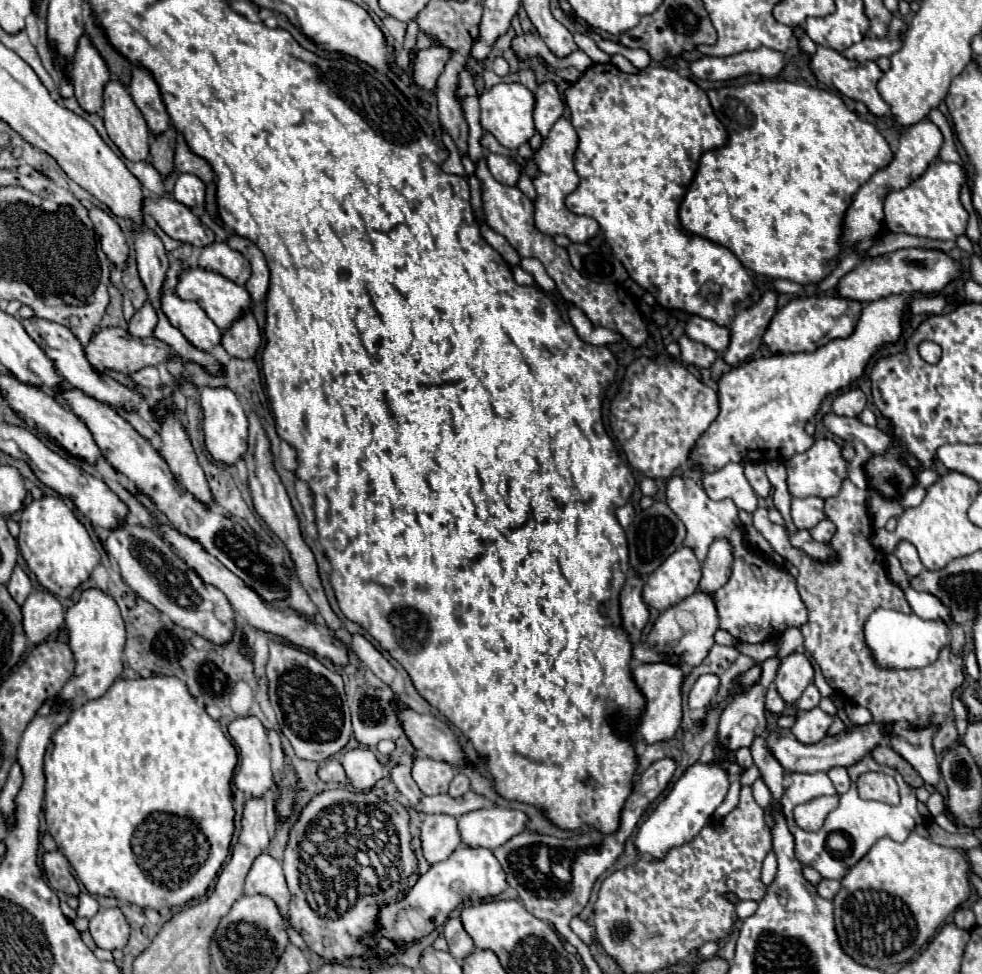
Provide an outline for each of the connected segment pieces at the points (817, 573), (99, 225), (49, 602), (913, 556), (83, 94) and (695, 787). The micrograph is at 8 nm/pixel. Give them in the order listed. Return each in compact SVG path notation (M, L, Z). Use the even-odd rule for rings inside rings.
M845 480L841 492L825 500L825 514L835 524L835 534L829 542L833 560L815 560L799 548L791 548L783 526L767 518L767 508L757 508L753 526L769 540L773 550L791 562L797 570L797 588L809 608L809 622L801 626L805 648L821 666L829 686L841 692L849 702L871 712L873 722L879 724L889 738L891 748L901 754L925 780L937 788L939 764L933 748L933 736L945 718L952 713L953 690L963 684L963 654L953 654L951 646L943 646L935 664L911 670L883 668L873 658L865 644L863 628L867 618L877 608L889 608L909 614L911 608L903 590L889 580L883 568L883 554L873 548L873 522L867 512L867 492L859 490L851 480Z
M97 208L89 210L89 218L95 226L95 232L99 234L101 248L107 254L107 258L115 266L123 268L125 260L127 260L127 254L129 254L129 246L125 242L125 236L123 236L119 224L105 210L97 210Z
M47 590L29 594L21 610L23 630L31 644L41 644L47 636L51 636L64 625L65 610L59 600Z
M901 540L901 542L895 546L893 554L899 558L899 562L901 562L903 570L907 572L907 576L917 576L917 574L923 572L923 564L921 564L921 560L919 560L919 556L917 556L917 548L913 548L913 544Z
M81 36L79 40L71 80L79 106L85 112L99 112L103 106L103 90L111 80L111 74L105 66L105 60L91 46L87 36Z
M695 762L673 784L673 788L669 790L665 800L661 800L659 806L655 808L655 812L641 824L641 828L635 836L637 850L641 854L661 858L661 856L665 856L665 852L669 848L689 842L709 822L715 808L723 802L727 790L729 790L729 776L727 776L727 770L719 762L709 762L709 764Z

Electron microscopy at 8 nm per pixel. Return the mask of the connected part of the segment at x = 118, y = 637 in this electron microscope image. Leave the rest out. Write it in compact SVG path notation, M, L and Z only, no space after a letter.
M85 590L79 602L67 610L65 624L69 628L69 646L75 656L75 672L63 690L51 700L53 710L79 708L89 700L101 698L123 672L121 652L125 646L125 624L115 600L109 594L101 590Z

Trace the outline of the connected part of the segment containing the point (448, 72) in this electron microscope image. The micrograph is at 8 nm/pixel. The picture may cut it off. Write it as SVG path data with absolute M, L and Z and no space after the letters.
M451 58L437 80L437 106L439 106L439 120L443 130L453 138L459 154L467 152L467 124L463 120L461 104L455 94L457 90L457 74L463 68L459 58Z

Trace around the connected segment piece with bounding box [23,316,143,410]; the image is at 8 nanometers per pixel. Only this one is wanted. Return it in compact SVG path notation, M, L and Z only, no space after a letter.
M27 318L23 320L23 328L29 332L29 336L37 342L37 346L49 356L49 360L53 360L53 366L57 368L59 376L73 388L79 388L81 392L85 392L87 396L93 396L97 398L99 402L105 402L109 406L125 406L127 410L137 410L139 402L143 400L143 396L119 382L115 382L113 378L109 378L107 374L103 376L101 372L93 370L91 364L85 360L85 352L83 352L83 346L81 342L73 336L73 332L69 332L69 328L57 324L57 322L51 322L51 320L43 320L43 318Z

